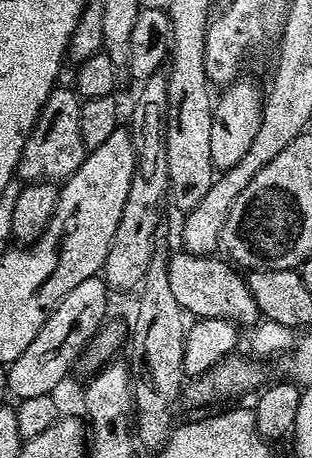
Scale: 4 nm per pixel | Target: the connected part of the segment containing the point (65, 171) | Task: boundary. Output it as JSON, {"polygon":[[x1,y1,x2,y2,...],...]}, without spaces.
{"polygon":[[56,86,46,98,45,105,39,110,38,119,22,149,19,164,23,167,29,165,30,182,62,182,80,167,86,155,87,150,79,128,82,102,74,88,67,89,63,86]]}

